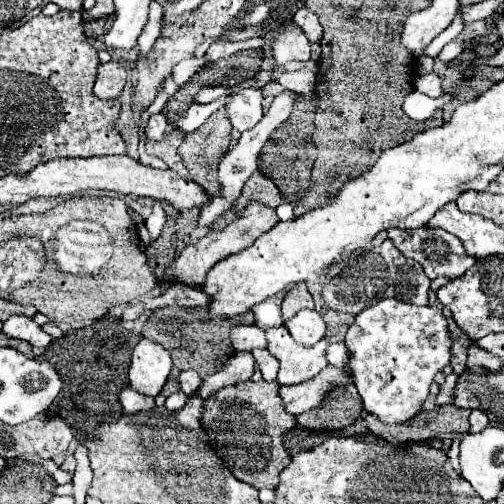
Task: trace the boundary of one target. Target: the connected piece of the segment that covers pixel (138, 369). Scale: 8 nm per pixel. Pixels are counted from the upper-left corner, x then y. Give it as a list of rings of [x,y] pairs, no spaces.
[[[142,338],[132,350],[132,364],[128,370],[130,386],[140,394],[156,398],[172,370],[170,354],[164,346]]]

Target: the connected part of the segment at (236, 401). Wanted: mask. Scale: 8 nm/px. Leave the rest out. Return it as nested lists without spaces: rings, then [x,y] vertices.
[[[240,382],[240,386],[224,386],[208,402],[204,402],[202,426],[216,454],[228,470],[246,484],[262,490],[276,488],[278,474],[288,466],[290,456],[284,448],[284,434],[294,428],[296,416],[284,410],[280,402],[278,382]]]

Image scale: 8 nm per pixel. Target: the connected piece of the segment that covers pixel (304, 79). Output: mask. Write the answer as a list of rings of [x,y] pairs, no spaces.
[[[298,70],[298,72],[288,72],[288,74],[282,74],[278,78],[278,82],[292,90],[292,92],[298,92],[298,94],[308,94],[314,90],[316,86],[316,76],[308,70]]]

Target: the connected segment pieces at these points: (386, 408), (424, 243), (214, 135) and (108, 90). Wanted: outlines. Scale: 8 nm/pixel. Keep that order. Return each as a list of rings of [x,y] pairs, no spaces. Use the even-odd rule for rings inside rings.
[[[394,298],[364,308],[348,328],[346,344],[354,358],[350,374],[364,402],[364,410],[386,424],[406,422],[420,412],[434,376],[450,362],[452,338],[440,308],[412,306]]]
[[[392,228],[388,230],[388,238],[394,242],[394,246],[408,258],[414,258],[418,260],[428,278],[436,278],[436,276],[462,276],[472,264],[476,258],[468,256],[462,248],[462,242],[448,234],[446,230],[440,230],[440,228],[412,228],[412,230],[404,230],[404,228]]]
[[[226,108],[216,110],[198,130],[190,132],[184,144],[178,148],[184,166],[192,180],[200,184],[210,196],[218,194],[216,166],[220,162],[220,144],[228,144],[232,124],[226,116]]]
[[[118,62],[100,64],[94,94],[98,98],[102,98],[102,100],[118,98],[124,84],[126,84],[126,78],[128,78],[128,72],[126,72],[126,68],[122,64],[118,64]]]

